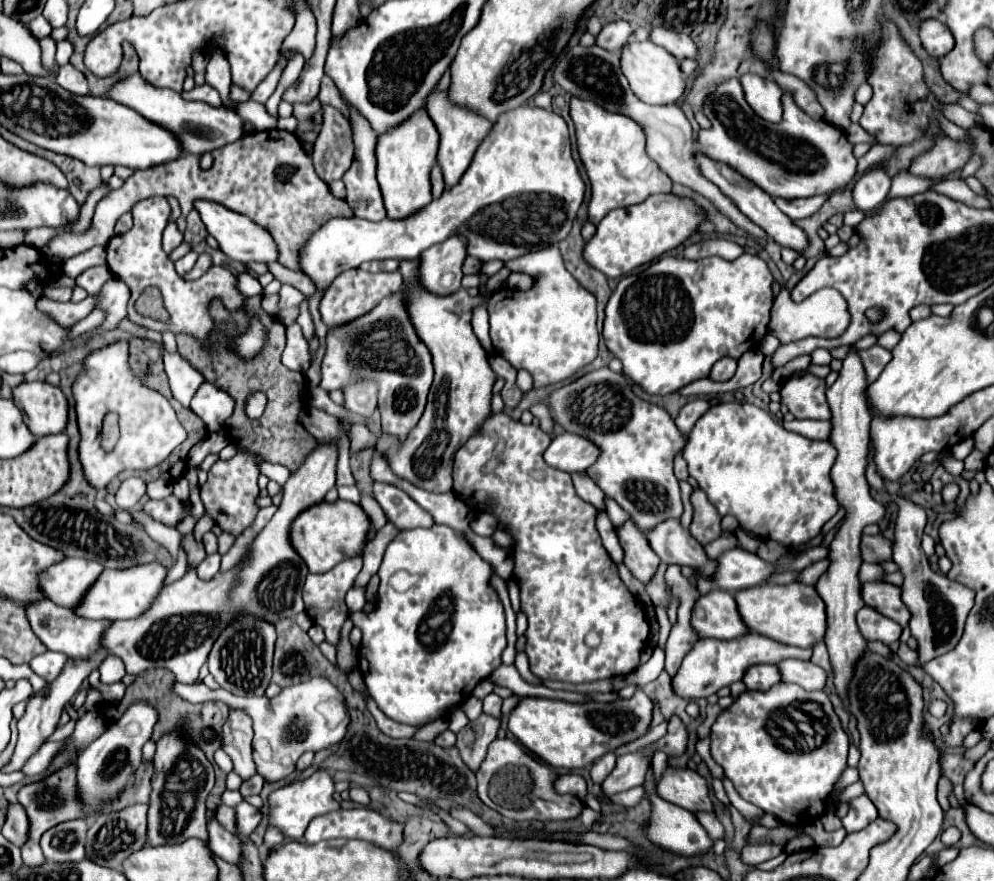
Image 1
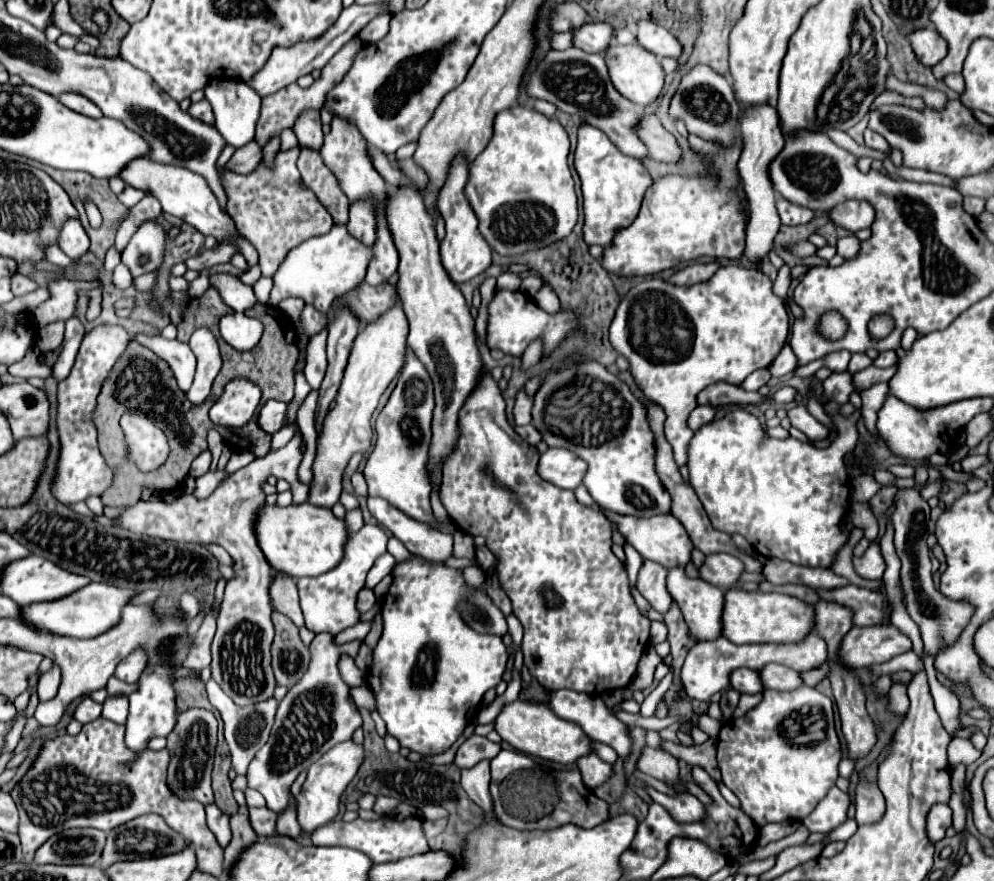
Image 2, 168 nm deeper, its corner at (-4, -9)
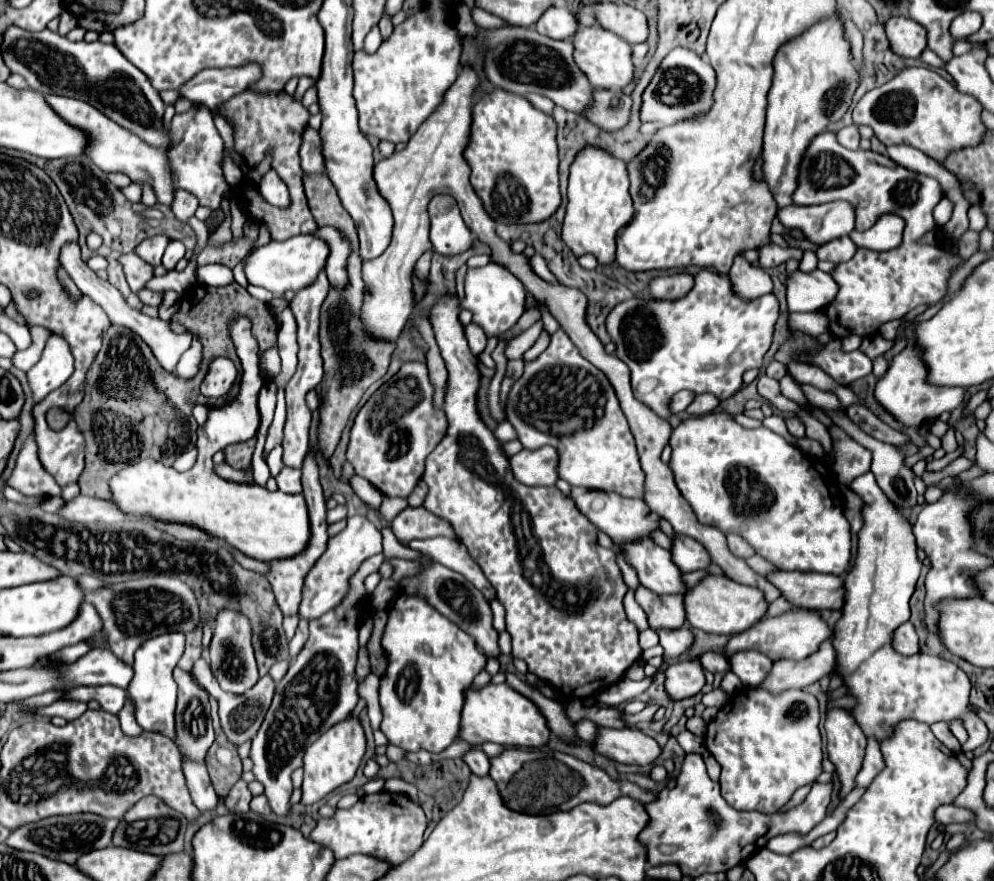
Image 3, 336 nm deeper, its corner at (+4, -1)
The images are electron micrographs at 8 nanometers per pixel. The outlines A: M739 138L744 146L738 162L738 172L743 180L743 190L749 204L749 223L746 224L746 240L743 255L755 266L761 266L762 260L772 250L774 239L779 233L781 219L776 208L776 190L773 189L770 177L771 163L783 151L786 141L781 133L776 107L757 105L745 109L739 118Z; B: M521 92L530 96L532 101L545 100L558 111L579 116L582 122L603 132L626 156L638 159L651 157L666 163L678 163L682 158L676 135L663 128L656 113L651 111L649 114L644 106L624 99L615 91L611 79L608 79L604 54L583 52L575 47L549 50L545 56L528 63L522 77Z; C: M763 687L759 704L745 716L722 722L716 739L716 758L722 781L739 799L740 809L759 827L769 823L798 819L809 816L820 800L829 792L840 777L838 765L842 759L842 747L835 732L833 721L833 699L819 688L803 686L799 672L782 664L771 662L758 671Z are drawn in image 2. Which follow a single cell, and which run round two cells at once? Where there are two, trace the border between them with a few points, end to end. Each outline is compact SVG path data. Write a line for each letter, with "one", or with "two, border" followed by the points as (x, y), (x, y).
A: one
B: two, border (646, 111), (635, 123), (635, 136), (646, 148), (648, 156)
C: two, border (802, 686), (790, 690), (771, 689), (763, 691)

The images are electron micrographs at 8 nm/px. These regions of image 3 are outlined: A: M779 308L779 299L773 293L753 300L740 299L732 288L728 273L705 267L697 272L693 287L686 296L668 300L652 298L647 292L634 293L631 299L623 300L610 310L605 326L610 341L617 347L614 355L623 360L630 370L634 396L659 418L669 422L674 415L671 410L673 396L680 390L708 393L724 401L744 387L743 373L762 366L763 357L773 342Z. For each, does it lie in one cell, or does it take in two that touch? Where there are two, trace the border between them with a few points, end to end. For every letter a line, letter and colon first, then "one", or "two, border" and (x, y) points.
A: one

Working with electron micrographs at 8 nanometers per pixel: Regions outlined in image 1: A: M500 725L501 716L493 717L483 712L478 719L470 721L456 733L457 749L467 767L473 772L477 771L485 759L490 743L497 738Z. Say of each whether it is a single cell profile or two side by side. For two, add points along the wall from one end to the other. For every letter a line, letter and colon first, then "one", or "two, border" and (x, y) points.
A: one

